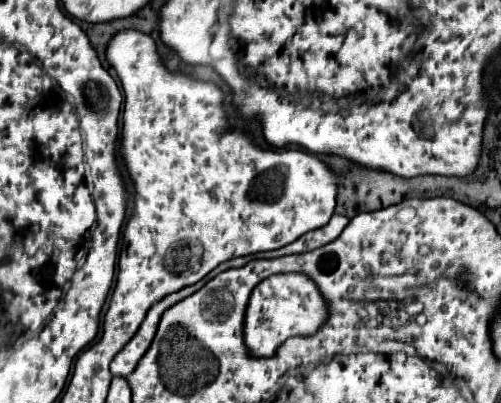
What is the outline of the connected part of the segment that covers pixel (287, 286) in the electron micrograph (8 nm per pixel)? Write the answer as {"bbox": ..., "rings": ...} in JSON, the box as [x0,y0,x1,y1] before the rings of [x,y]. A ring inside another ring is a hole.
{"bbox":[245,275,327,357],"rings":[[[271,275],[255,287],[245,317],[245,345],[249,353],[255,357],[271,357],[285,339],[317,331],[323,319],[327,319],[327,307],[317,285],[307,275]]]}

